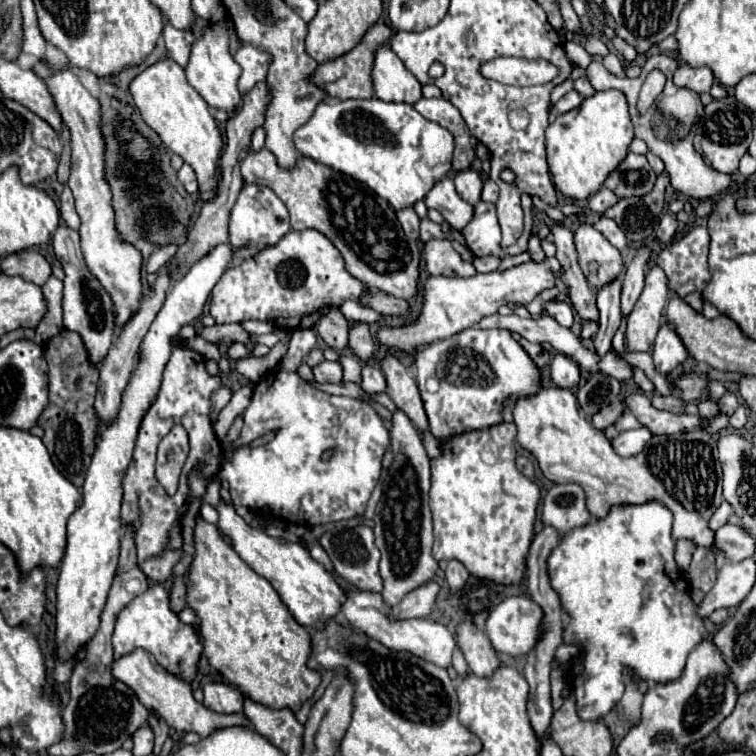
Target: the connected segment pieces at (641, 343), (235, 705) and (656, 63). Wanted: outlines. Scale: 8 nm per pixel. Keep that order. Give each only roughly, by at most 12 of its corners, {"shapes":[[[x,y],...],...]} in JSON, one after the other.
{"shapes":[[[661,267],[627,317],[627,351],[653,351],[669,299]],[[225,683],[203,685],[203,705],[217,713],[243,711],[243,695]],[[667,55],[649,57],[649,71],[659,69],[667,77],[665,95],[677,91],[673,73],[679,67],[677,59]]]}

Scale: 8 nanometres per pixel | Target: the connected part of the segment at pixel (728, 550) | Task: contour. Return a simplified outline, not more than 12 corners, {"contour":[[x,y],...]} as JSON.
{"contour":[[737,525],[715,531],[715,549],[727,561],[753,555],[755,539]]}

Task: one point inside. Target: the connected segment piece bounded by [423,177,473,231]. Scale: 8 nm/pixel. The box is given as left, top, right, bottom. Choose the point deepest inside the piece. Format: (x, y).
(443, 197)

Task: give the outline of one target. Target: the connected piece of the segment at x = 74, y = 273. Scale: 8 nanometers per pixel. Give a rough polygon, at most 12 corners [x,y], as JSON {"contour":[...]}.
{"contour":[[65,223],[53,251],[65,271],[63,325],[99,367],[113,337],[113,301],[89,273],[79,231]]}

